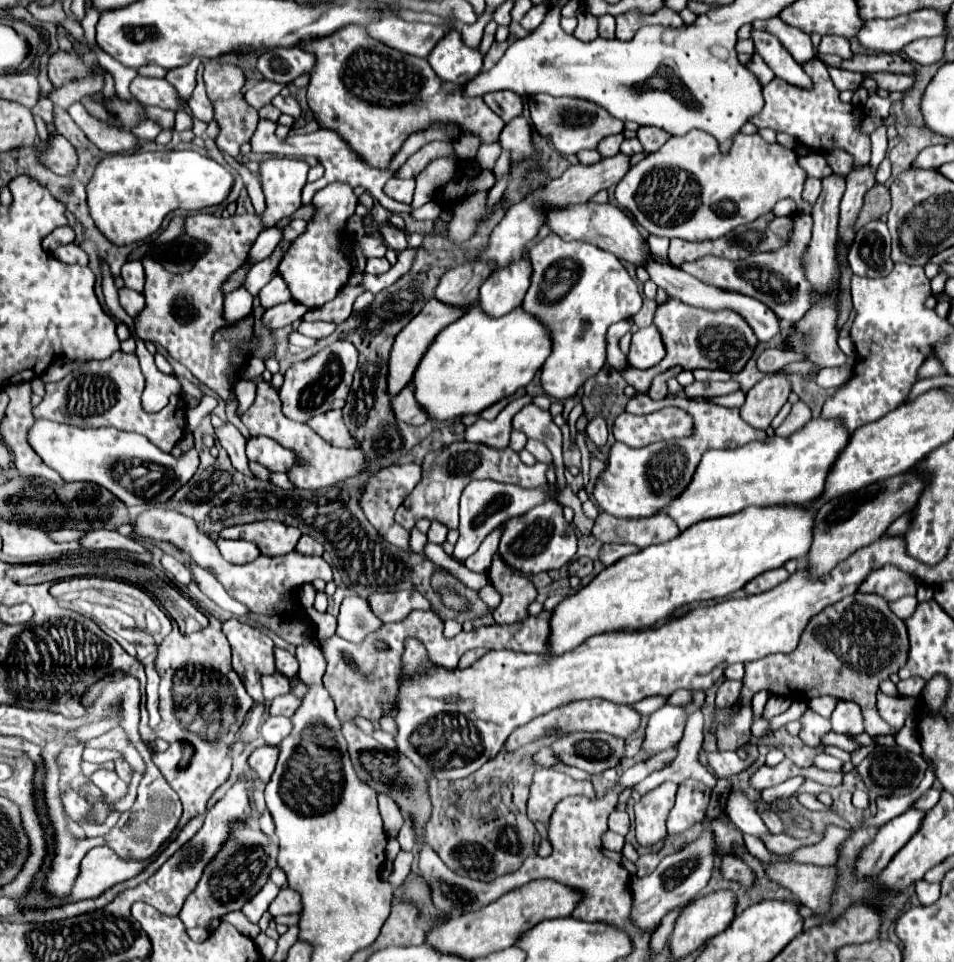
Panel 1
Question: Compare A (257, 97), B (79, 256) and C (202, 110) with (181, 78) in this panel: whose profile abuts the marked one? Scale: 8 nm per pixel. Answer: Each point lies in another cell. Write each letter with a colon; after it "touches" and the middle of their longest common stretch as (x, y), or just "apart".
A: apart
B: apart
C: touches (191, 93)

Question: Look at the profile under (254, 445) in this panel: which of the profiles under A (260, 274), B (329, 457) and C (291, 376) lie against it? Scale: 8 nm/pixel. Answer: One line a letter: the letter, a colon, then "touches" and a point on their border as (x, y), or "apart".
A: apart
B: touches (283, 446)
C: apart

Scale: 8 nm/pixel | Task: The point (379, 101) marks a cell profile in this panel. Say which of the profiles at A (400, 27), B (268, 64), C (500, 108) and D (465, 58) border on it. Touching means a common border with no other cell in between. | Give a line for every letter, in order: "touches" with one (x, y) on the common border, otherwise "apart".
A: touches (390, 46)
B: touches (314, 59)
C: touches (493, 111)
D: touches (438, 76)

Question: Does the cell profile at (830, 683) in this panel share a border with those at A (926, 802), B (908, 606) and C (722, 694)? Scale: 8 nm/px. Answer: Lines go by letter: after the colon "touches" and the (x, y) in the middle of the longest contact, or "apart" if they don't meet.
A: apart
B: touches (893, 612)
C: touches (736, 700)

